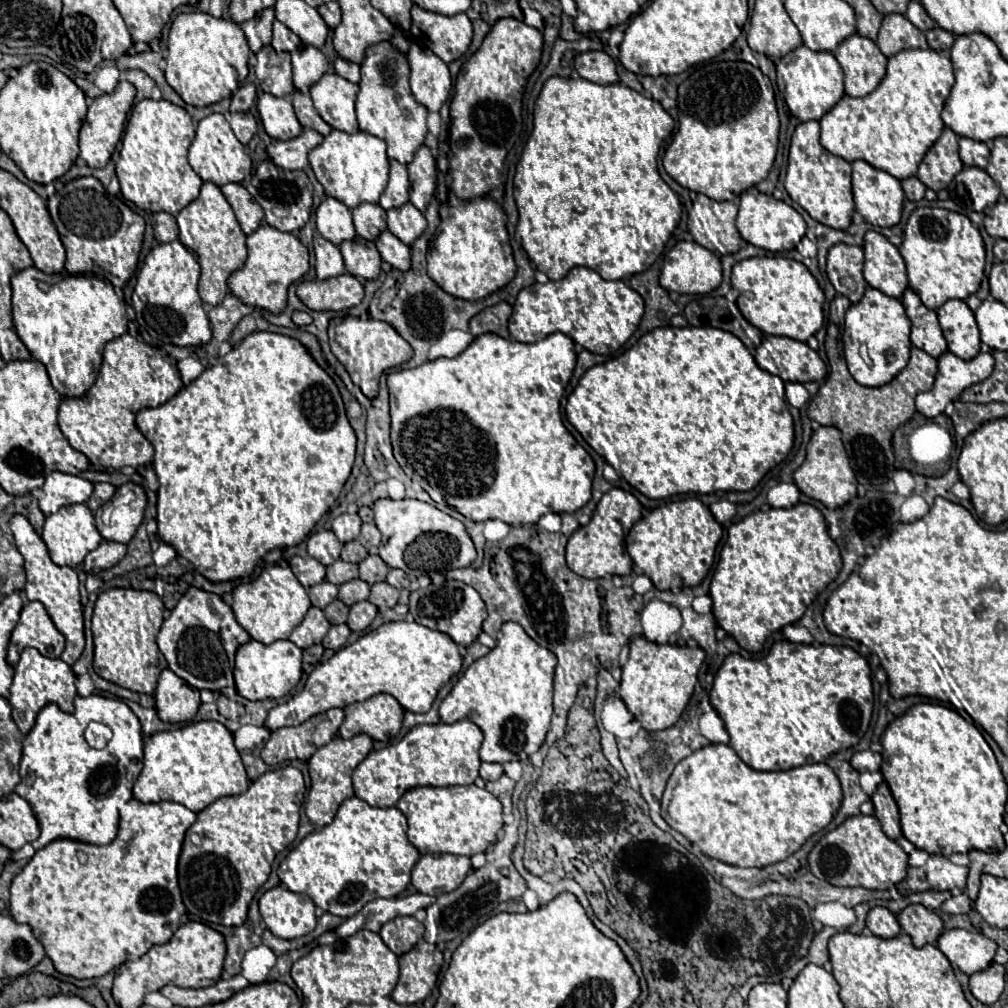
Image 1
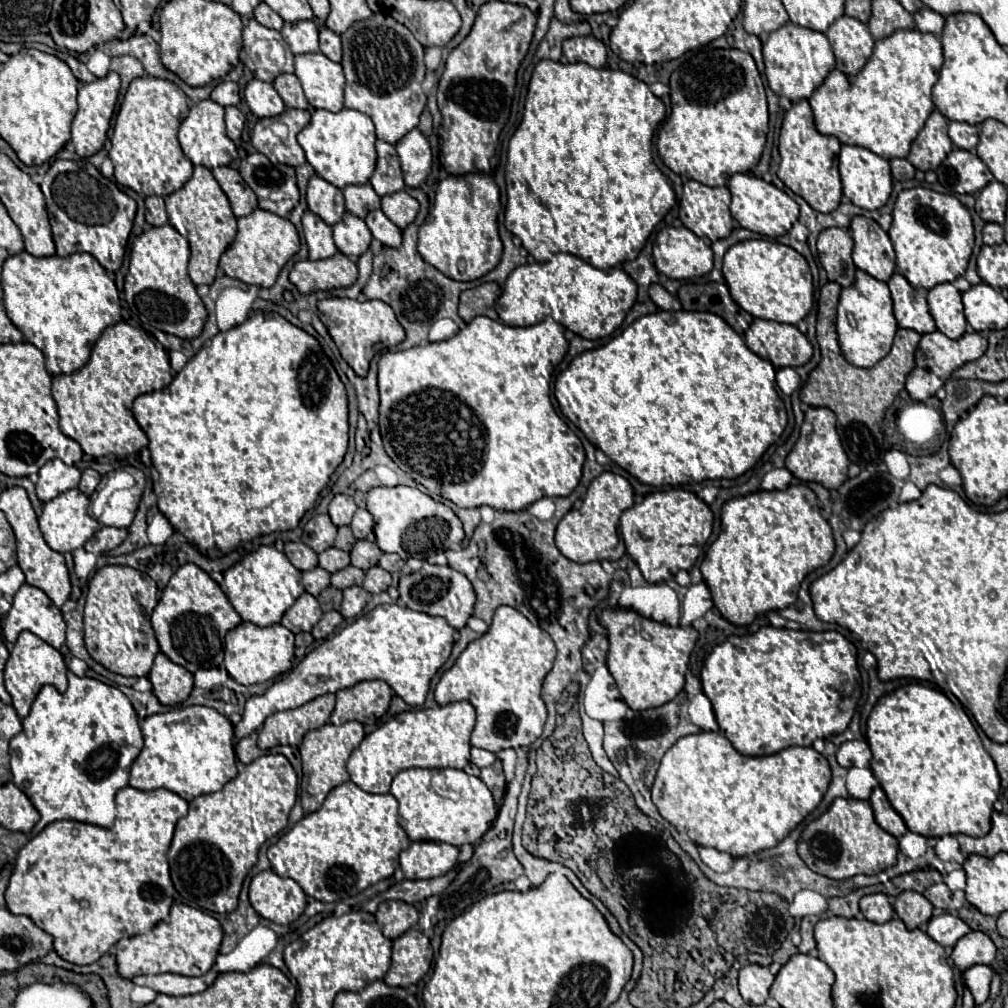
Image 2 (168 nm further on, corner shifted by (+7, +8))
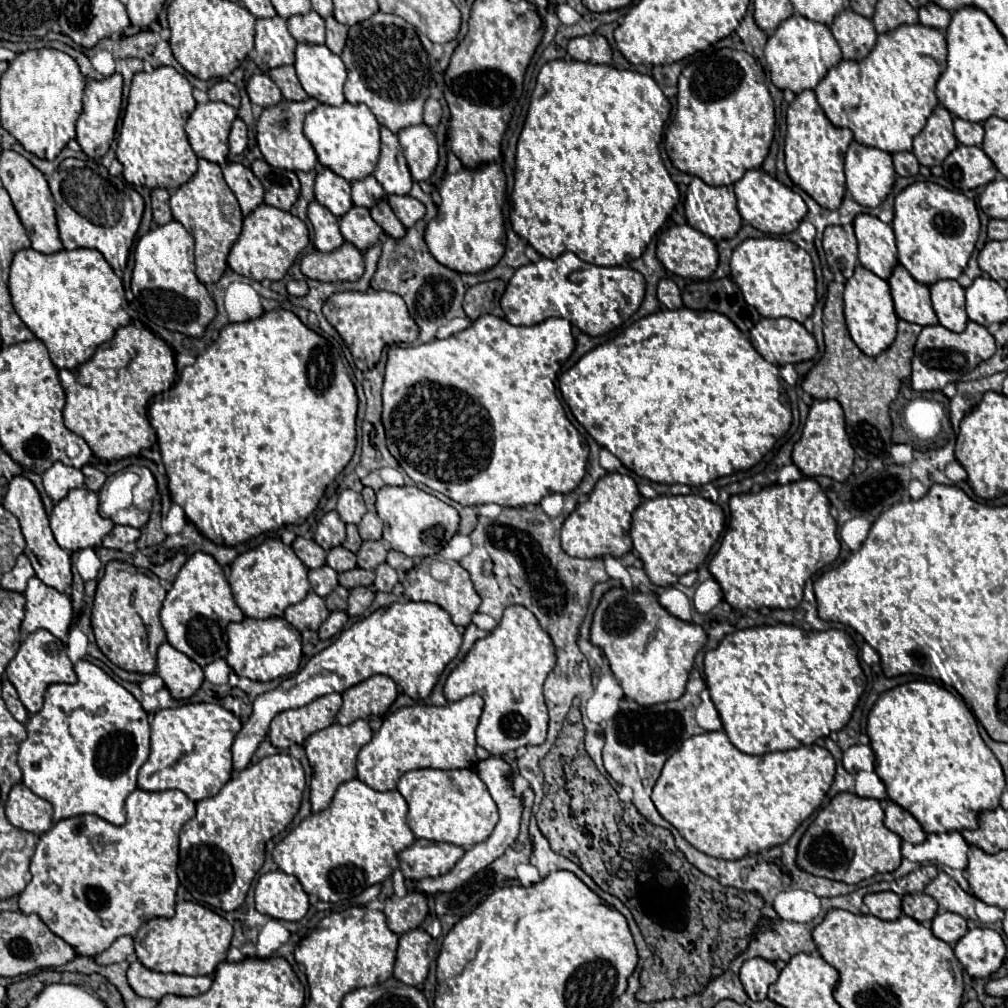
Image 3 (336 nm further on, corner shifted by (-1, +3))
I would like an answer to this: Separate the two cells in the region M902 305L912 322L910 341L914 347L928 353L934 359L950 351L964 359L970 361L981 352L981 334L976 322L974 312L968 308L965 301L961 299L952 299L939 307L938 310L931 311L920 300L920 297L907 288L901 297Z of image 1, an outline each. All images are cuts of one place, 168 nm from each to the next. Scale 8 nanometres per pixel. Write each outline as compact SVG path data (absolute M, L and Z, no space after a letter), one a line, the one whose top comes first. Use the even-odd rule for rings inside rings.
M910 288L903 293L901 302L912 322L910 335L912 345L937 360L948 351L948 347L936 310L931 311L924 306L920 297Z
M952 299L936 310L948 351L970 361L981 352L981 334L974 312L965 301Z

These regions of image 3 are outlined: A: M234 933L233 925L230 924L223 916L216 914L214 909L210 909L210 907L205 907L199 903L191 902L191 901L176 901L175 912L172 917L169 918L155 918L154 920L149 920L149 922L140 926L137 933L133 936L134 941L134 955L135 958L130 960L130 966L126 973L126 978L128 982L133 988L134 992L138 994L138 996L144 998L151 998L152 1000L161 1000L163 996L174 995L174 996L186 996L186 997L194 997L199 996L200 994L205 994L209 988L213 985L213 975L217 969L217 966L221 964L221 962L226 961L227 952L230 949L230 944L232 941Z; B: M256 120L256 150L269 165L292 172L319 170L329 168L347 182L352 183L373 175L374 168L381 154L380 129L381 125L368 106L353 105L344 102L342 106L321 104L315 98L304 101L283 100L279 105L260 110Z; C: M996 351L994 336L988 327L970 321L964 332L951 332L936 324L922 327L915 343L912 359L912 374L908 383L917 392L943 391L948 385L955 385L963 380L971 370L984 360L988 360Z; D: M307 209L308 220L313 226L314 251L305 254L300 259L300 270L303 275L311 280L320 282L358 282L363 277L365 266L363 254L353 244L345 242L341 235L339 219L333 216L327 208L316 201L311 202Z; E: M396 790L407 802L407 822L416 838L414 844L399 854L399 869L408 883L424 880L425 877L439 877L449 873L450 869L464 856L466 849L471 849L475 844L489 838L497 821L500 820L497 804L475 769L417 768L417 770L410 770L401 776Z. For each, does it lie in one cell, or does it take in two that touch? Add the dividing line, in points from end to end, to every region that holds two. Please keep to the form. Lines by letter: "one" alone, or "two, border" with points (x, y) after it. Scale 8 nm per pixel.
A: two, border (134, 959), (153, 971), (183, 973), (186, 975), (208, 975), (211, 977)
B: two, border (320, 103), (305, 117), (302, 128), (304, 136), (314, 149), (319, 167)
C: one
D: two, border (345, 242), (331, 251), (314, 249)
E: two, border (416, 839), (424, 838), (433, 841), (447, 841), (460, 845), (465, 849)

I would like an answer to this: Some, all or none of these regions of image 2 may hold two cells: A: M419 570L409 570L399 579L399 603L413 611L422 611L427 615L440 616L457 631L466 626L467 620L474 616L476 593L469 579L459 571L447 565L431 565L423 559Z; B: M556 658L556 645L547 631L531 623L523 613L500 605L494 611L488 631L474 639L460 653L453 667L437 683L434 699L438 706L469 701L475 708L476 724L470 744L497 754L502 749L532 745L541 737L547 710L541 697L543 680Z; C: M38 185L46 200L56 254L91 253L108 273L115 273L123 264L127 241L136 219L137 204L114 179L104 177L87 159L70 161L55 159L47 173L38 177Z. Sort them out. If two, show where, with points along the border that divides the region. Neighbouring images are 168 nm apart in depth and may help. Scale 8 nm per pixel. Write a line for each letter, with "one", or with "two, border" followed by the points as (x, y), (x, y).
A: one
B: one
C: one

